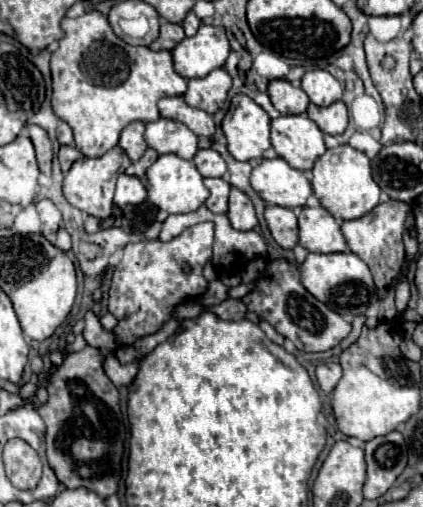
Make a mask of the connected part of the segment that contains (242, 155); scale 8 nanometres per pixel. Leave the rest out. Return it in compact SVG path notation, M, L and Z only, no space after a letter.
M235 95L231 99L231 105L223 117L223 123L221 123L221 129L227 137L227 149L229 153L237 159L237 161L249 161L249 159L259 159L263 155L265 149L271 147L271 141L269 141L269 127L271 119L269 115L253 101L249 99L247 95Z

